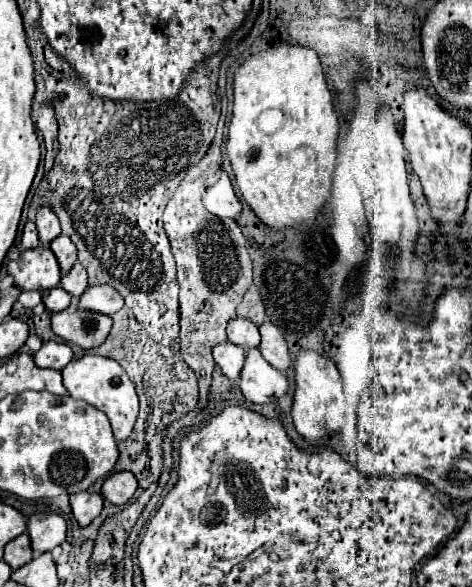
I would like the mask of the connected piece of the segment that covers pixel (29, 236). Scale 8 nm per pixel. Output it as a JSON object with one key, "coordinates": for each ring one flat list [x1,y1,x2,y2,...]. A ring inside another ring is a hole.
{"coordinates":[[26,222,24,232,22,232,22,246,24,248,36,248,36,246,40,246,38,230,36,230,36,224,34,222]]}

